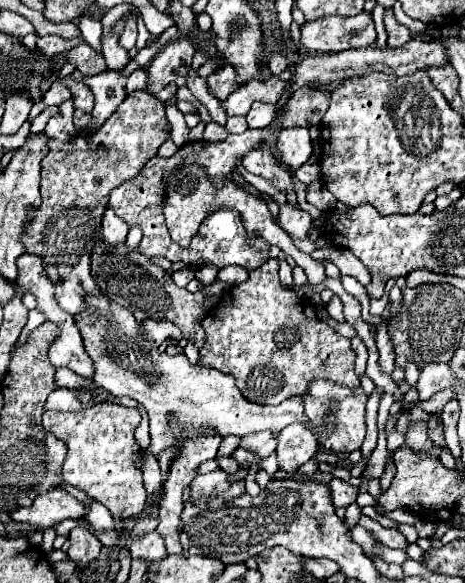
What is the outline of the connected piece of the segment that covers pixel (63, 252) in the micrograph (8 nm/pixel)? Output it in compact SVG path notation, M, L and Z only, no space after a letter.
M133 91L117 107L117 111L97 129L97 133L91 135L91 139L49 139L49 153L41 161L41 205L27 209L23 245L27 253L41 257L43 267L55 287L55 299L59 307L63 307L71 315L85 313L87 293L91 293L93 297L99 297L101 293L95 279L91 277L91 255L101 235L101 221L107 209L109 193L121 183L135 179L145 167L145 163L157 155L161 143L169 139L169 131L163 129L163 125L169 125L165 117L165 105L147 91Z

